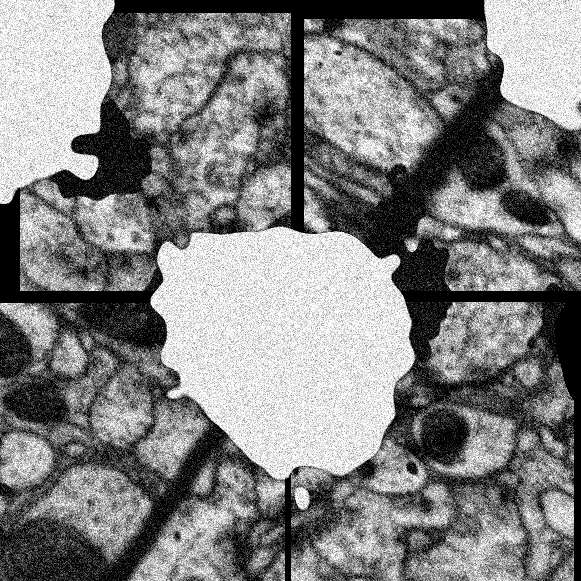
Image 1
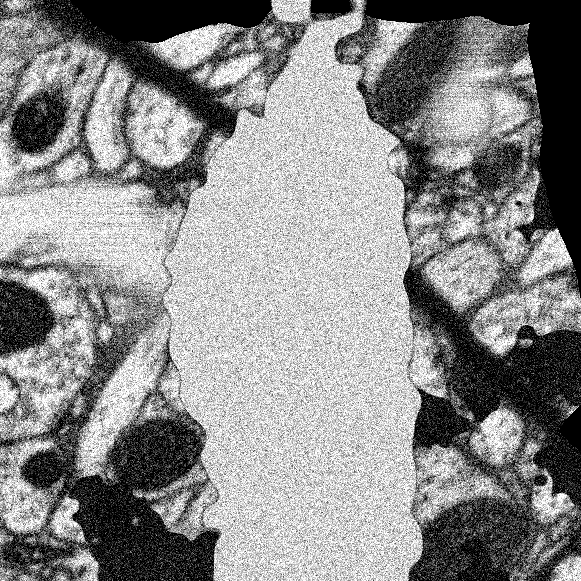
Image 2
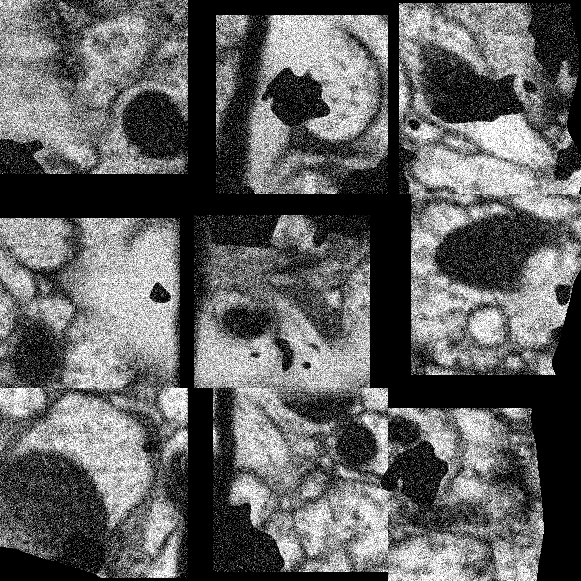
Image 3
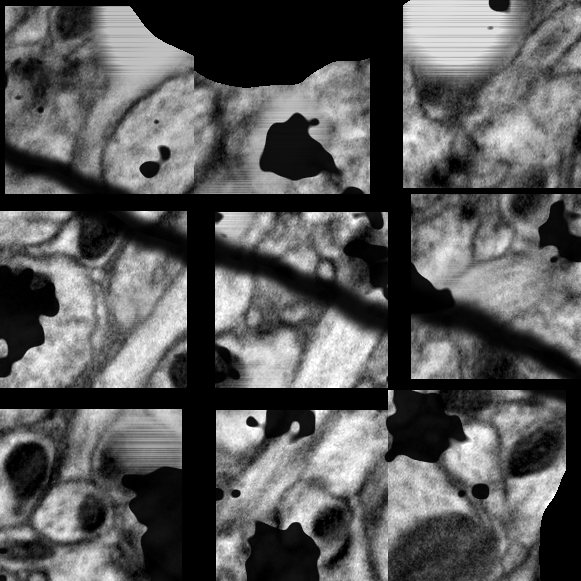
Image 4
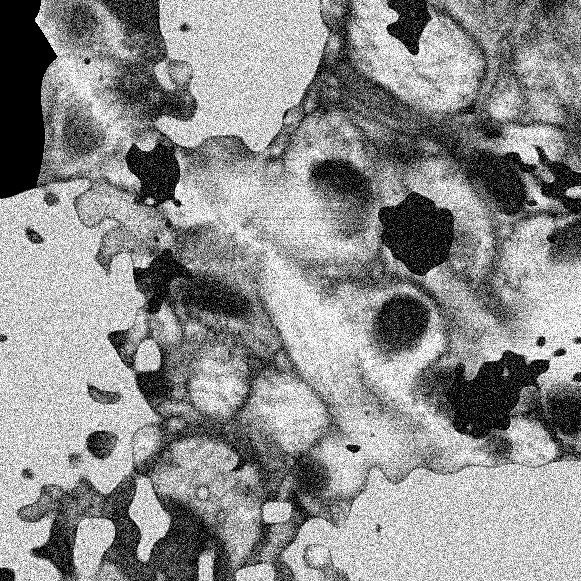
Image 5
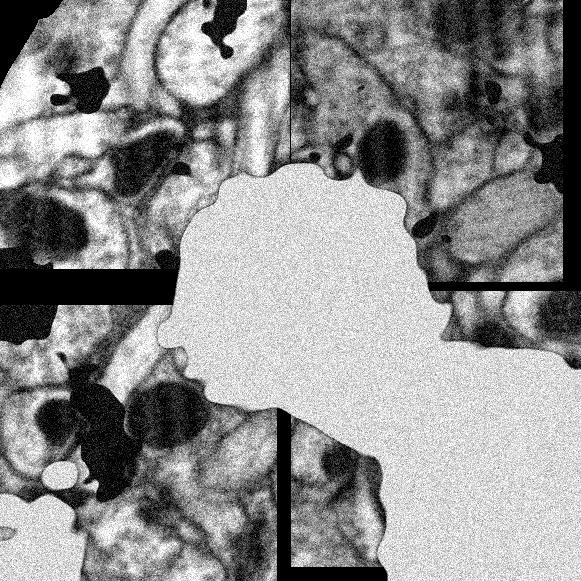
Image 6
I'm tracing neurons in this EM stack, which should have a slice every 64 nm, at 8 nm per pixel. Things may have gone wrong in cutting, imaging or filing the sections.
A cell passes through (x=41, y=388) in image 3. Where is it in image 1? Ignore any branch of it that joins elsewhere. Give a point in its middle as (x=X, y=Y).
(x=26, y=459)

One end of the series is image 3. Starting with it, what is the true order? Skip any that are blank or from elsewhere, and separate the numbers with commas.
3, 2, 6, 4, 5, 1

